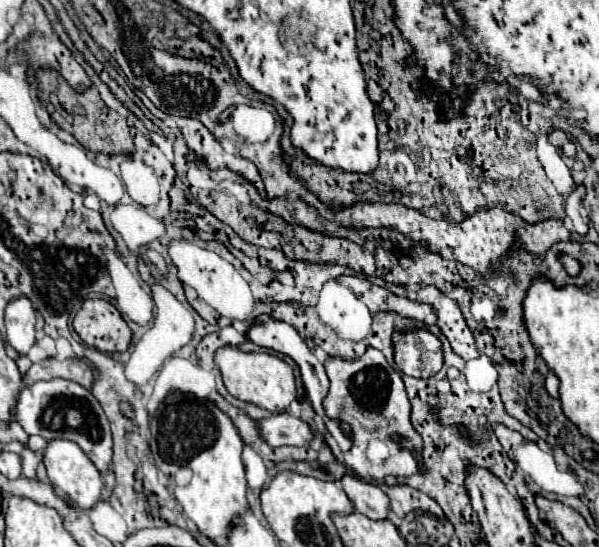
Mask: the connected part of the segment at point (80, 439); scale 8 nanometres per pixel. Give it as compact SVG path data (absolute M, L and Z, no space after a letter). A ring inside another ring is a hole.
M54 378L50 382L36 382L32 386L24 386L20 390L20 398L16 406L16 420L28 436L36 434L48 442L58 438L76 442L102 474L110 470L112 464L110 422L98 400L92 396L92 392L88 392L80 384ZM88 402L90 402L90 414L88 414Z

